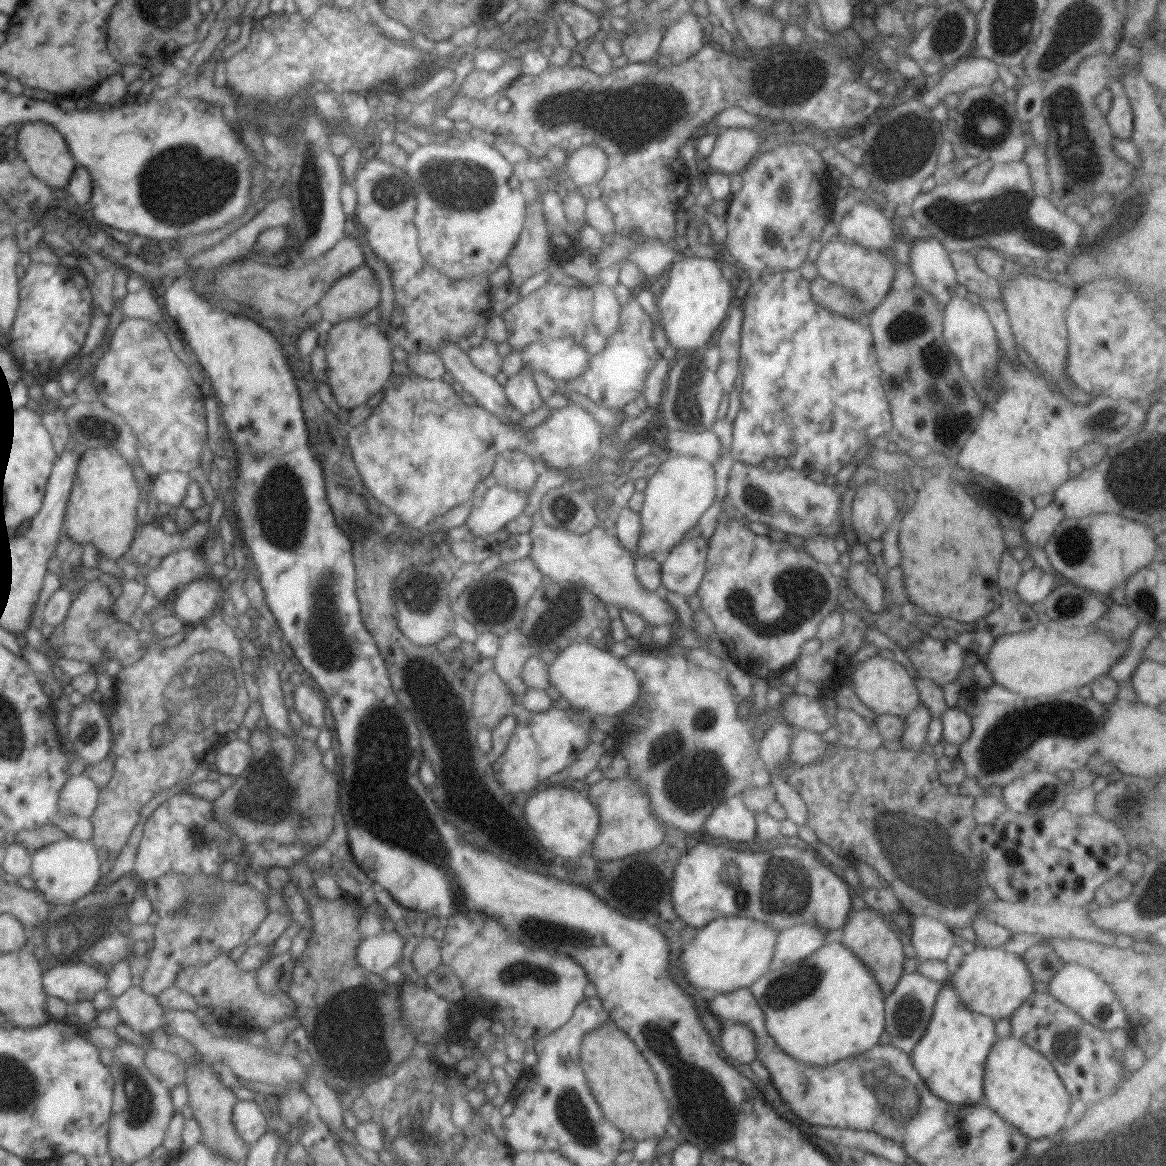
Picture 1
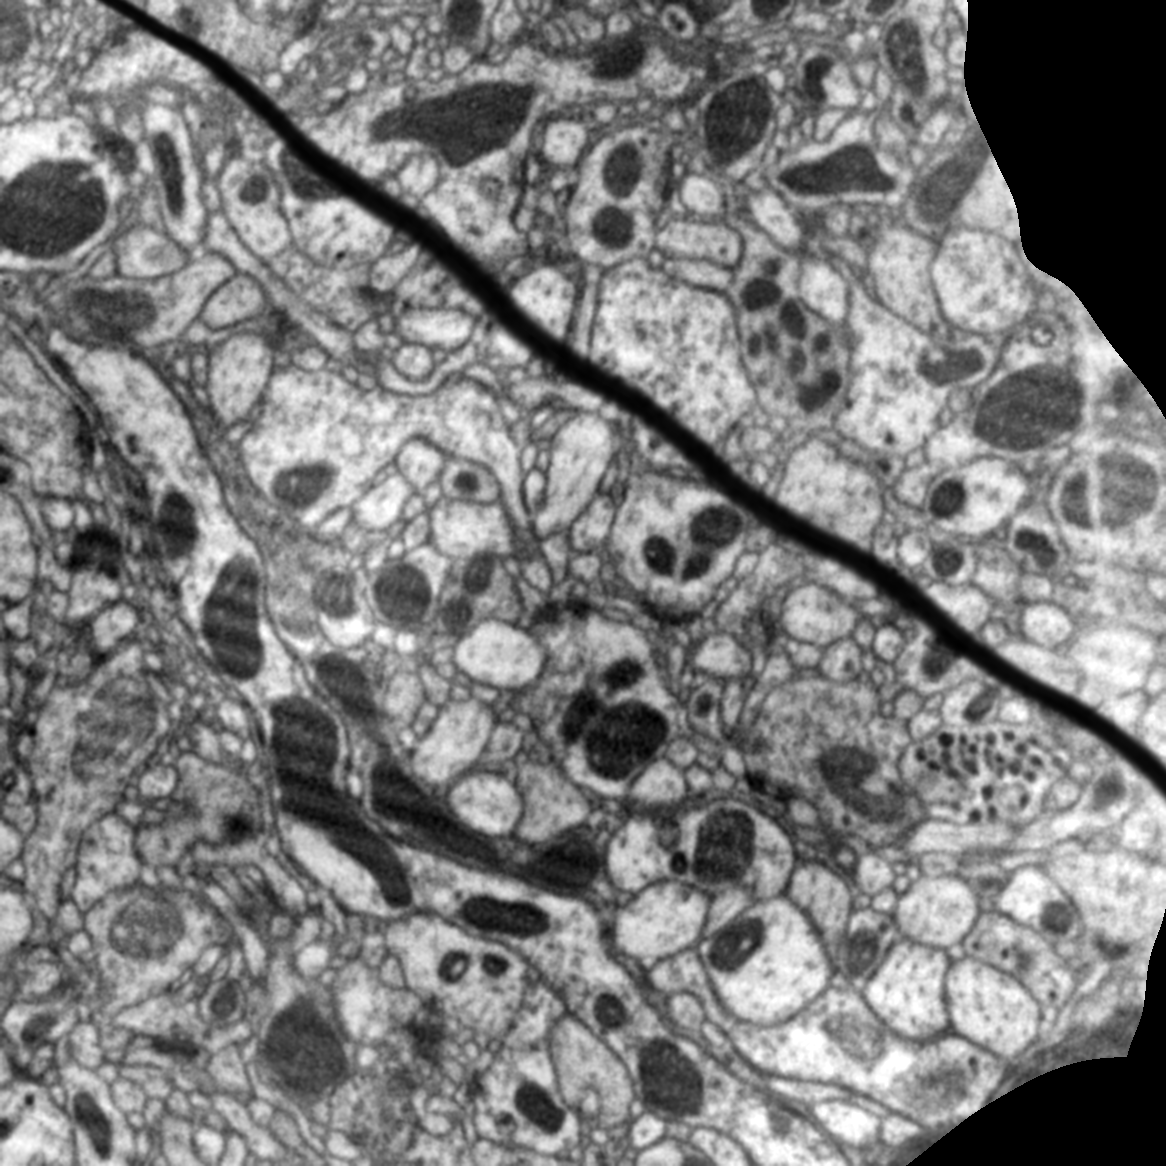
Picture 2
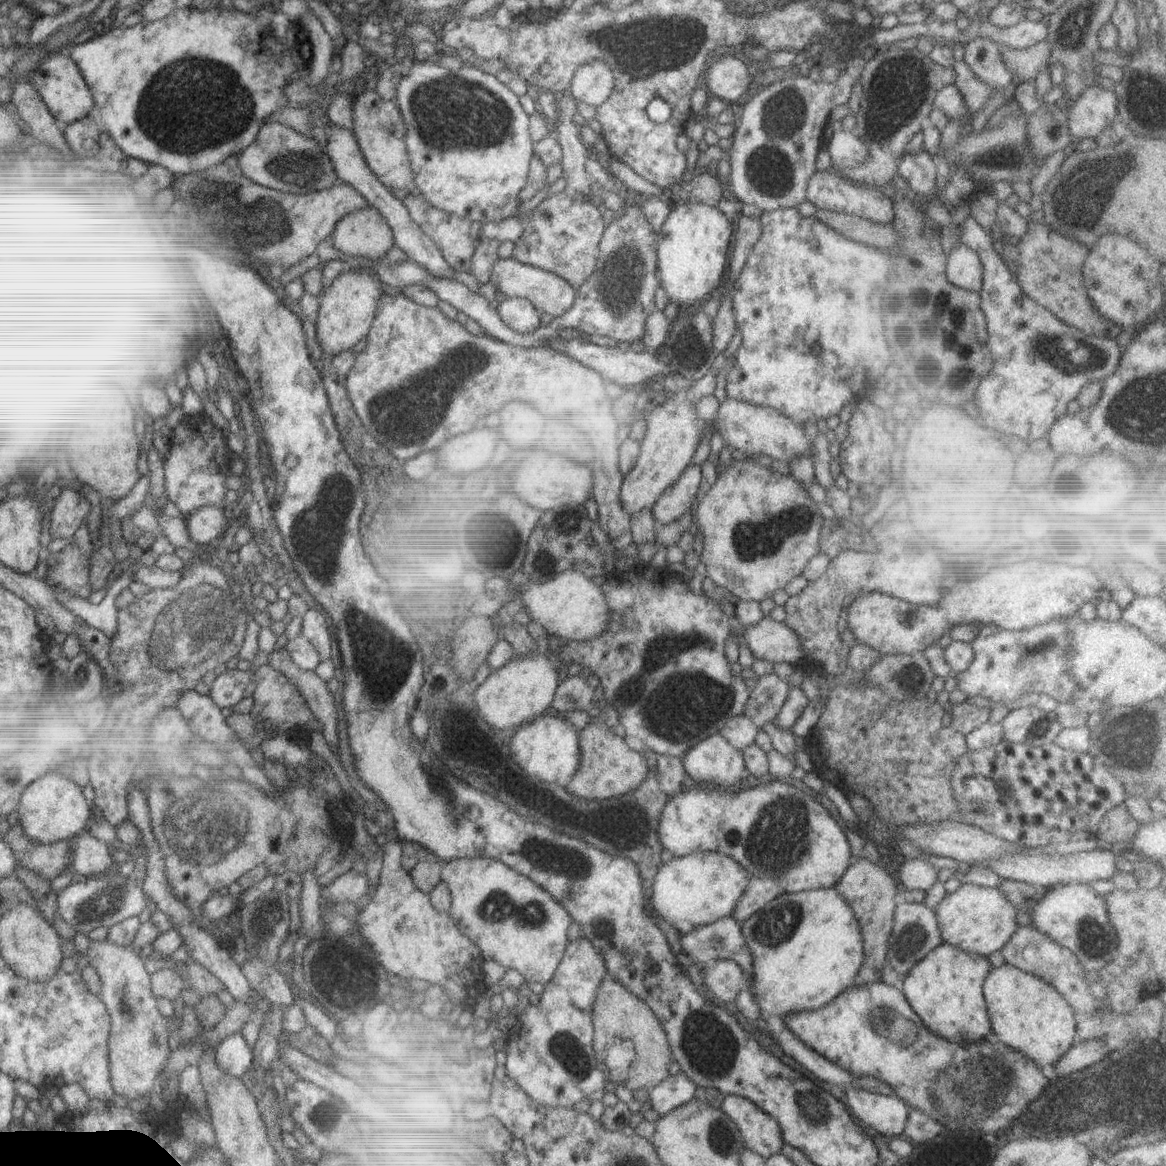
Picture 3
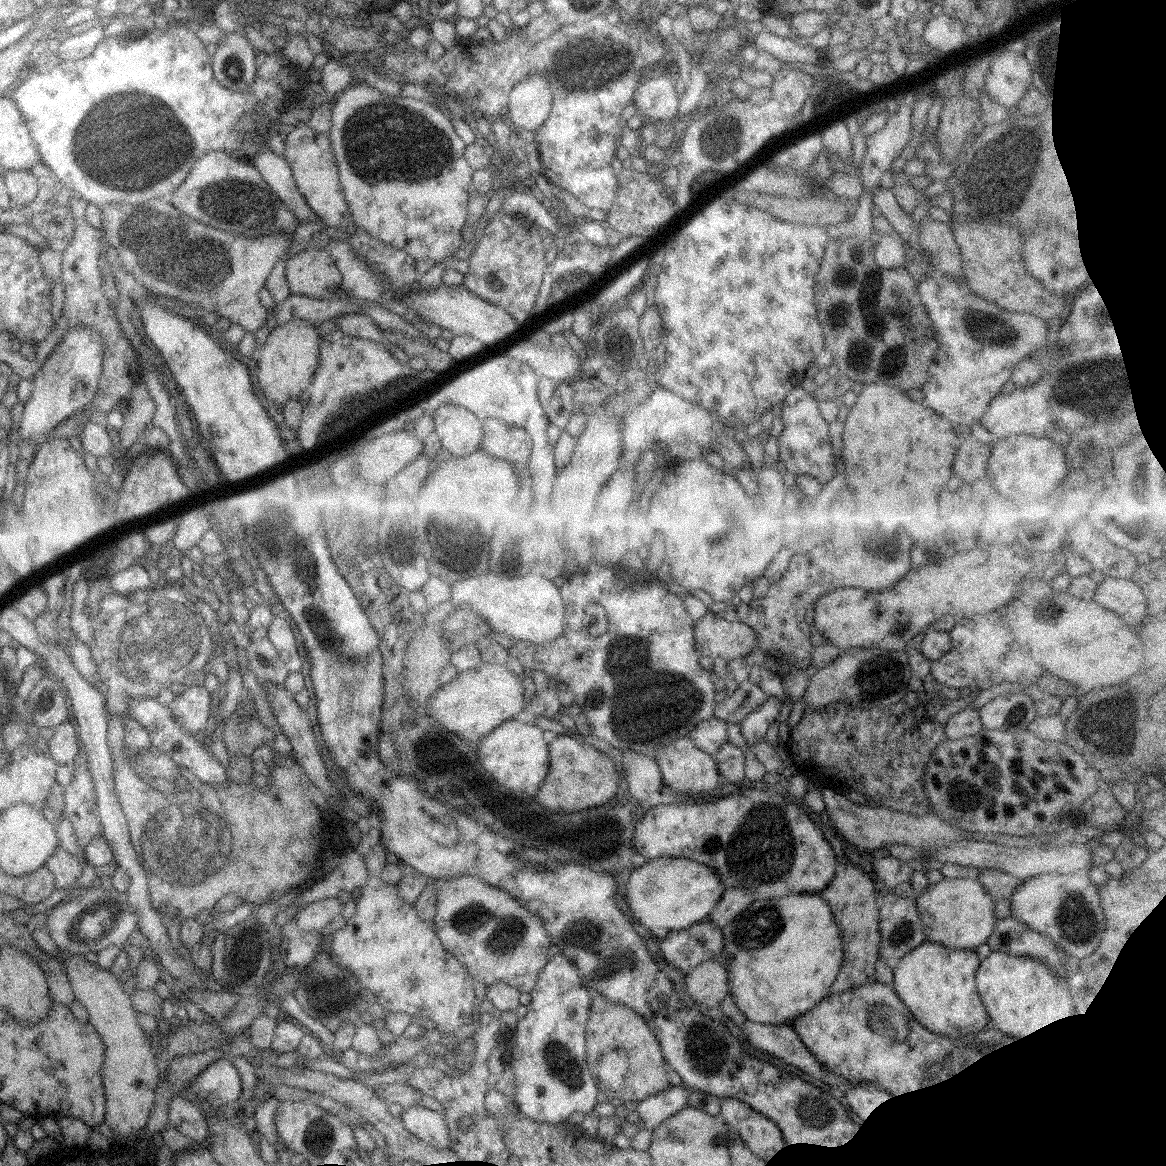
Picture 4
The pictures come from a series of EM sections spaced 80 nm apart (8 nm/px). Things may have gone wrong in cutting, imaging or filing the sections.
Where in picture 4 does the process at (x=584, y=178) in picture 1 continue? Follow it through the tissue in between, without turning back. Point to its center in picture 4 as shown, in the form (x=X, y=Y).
(x=530, y=102)

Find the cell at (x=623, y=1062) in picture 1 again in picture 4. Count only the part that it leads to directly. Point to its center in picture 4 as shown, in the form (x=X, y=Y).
(x=609, y=1027)

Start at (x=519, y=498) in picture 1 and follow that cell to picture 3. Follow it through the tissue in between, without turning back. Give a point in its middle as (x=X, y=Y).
(x=460, y=455)

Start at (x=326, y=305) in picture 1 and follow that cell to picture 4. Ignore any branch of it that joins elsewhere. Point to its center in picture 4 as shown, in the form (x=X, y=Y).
(x=313, y=273)

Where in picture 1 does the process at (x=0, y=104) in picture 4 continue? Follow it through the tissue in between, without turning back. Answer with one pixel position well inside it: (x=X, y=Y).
(x=43, y=147)

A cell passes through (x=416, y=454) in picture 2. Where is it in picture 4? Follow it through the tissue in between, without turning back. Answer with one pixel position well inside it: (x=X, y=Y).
(x=459, y=431)

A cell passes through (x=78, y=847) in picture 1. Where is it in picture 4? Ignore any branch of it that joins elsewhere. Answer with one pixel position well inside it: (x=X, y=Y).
(x=22, y=841)

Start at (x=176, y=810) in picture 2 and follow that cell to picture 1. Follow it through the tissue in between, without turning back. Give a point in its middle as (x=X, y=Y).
(x=286, y=797)

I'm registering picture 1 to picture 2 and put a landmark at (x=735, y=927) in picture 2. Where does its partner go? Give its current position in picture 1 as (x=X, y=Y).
(x=787, y=972)

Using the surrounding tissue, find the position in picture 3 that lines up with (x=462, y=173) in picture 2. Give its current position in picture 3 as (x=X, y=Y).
(x=635, y=92)

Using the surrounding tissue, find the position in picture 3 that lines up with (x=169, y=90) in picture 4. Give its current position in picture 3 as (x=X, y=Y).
(x=236, y=56)

